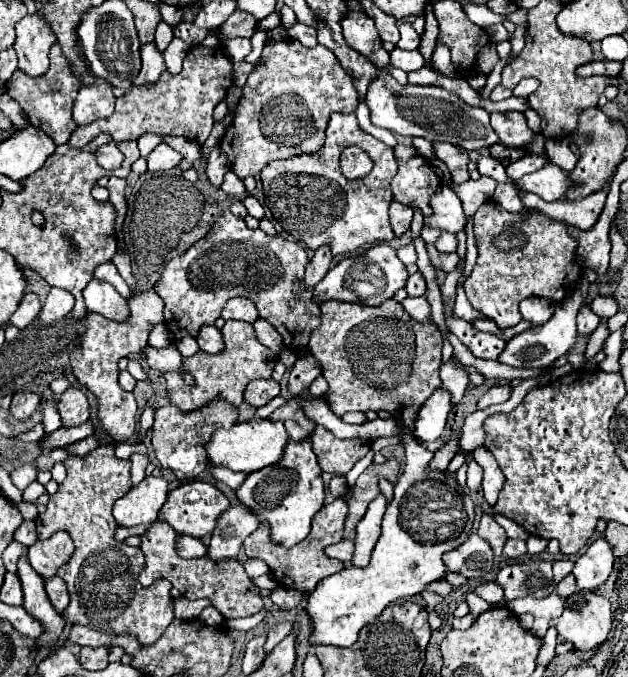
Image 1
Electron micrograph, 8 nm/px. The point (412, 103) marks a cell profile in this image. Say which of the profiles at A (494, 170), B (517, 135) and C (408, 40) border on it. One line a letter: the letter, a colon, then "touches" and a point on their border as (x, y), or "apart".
A: touches (468, 148)
B: touches (493, 128)
C: apart

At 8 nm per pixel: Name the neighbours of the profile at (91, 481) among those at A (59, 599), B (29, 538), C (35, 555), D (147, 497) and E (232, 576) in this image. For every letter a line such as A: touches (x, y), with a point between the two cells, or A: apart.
A: touches (67, 590)
B: touches (35, 530)
C: touches (72, 542)
D: touches (113, 506)
E: touches (143, 570)

